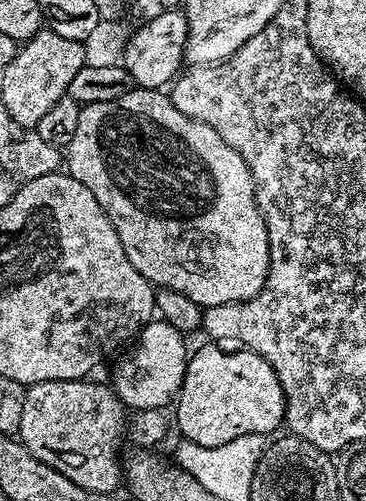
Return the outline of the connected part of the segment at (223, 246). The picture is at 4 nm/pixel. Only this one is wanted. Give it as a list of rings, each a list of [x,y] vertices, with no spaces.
[[[135,86],[130,92],[123,93],[112,101],[83,104],[81,119],[73,133],[73,142],[69,142],[65,149],[65,168],[70,176],[81,182],[81,186],[89,186],[93,198],[101,202],[101,210],[105,210],[113,230],[117,230],[117,238],[121,238],[121,246],[129,262],[133,262],[133,266],[137,266],[139,273],[156,289],[177,290],[177,294],[185,294],[185,298],[189,298],[204,310],[213,306],[240,304],[242,300],[251,300],[263,289],[271,265],[271,243],[265,218],[255,201],[255,183],[249,174],[249,166],[245,158],[241,158],[241,154],[237,154],[237,150],[233,150],[233,146],[229,146],[225,138],[217,134],[217,130],[213,130],[213,126],[205,126],[205,122],[197,122],[181,114],[181,110],[173,106],[166,91]]]

